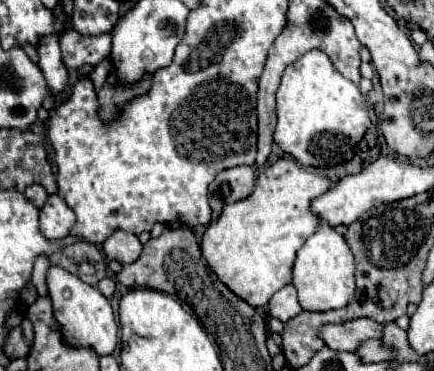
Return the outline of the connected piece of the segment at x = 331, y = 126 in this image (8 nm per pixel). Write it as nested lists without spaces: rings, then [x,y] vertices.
[[[318,49],[308,51],[306,55],[302,55],[298,61],[294,61],[284,69],[282,83],[276,91],[276,113],[278,113],[278,125],[274,131],[274,143],[304,167],[326,169],[348,163],[354,157],[358,143],[372,127],[366,97],[360,93],[358,85],[354,85],[350,79],[338,73],[336,67],[330,63],[328,55]]]

